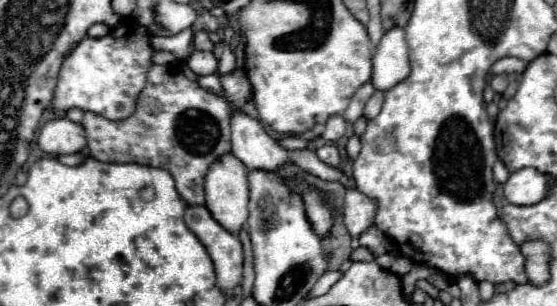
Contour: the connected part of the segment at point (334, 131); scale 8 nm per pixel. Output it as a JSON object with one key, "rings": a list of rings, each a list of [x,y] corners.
{"rings":[[[335,115],[335,117],[329,117],[329,121],[325,123],[325,131],[323,131],[321,137],[323,137],[327,143],[333,143],[333,141],[341,139],[341,137],[345,135],[345,131],[347,131],[347,121],[345,121],[343,117]]]}

